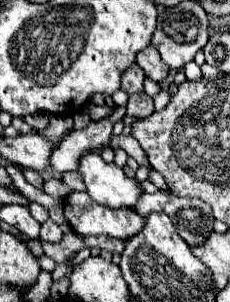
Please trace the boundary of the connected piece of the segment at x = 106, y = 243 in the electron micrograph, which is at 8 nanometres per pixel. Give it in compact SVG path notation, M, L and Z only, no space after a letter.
M105 236L105 238L93 238L95 240L95 244L93 246L97 246L97 248L101 248L101 250L109 250L109 252L117 252L117 254L121 254L123 252L123 248L125 248L125 240L117 240L117 238L111 238L111 236Z

